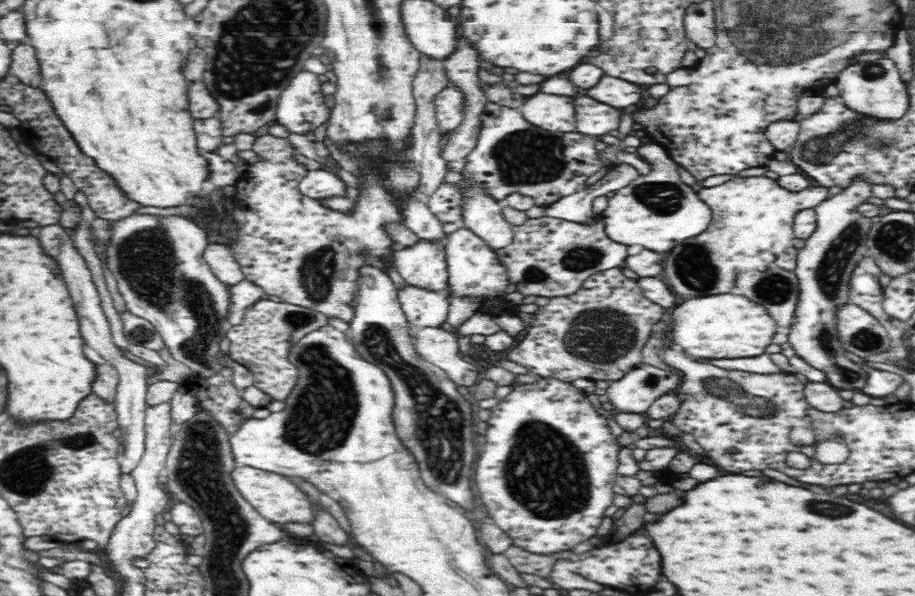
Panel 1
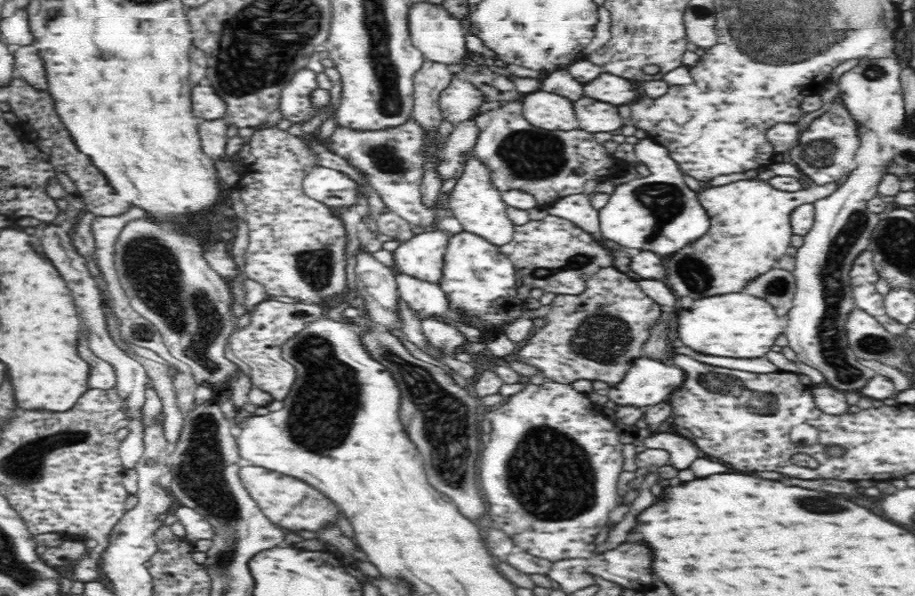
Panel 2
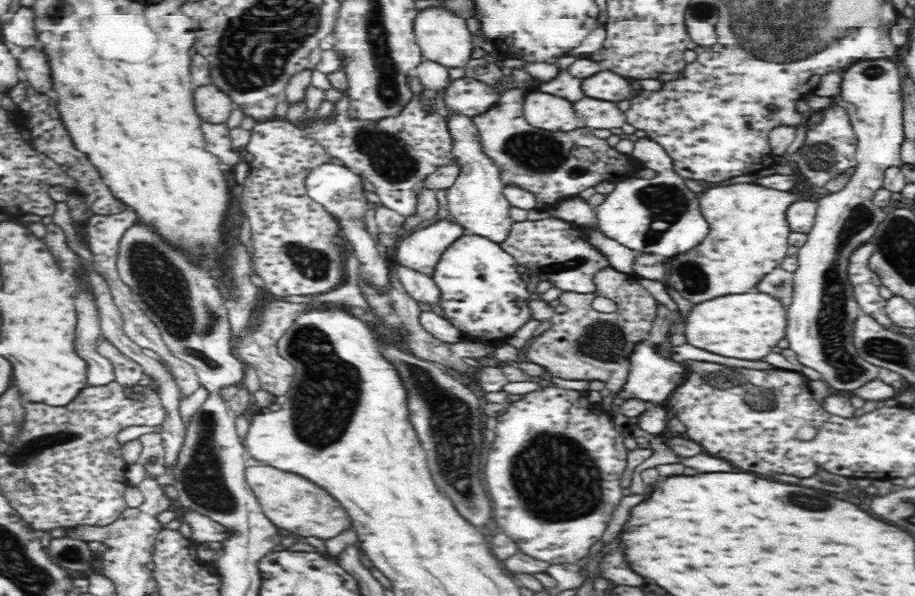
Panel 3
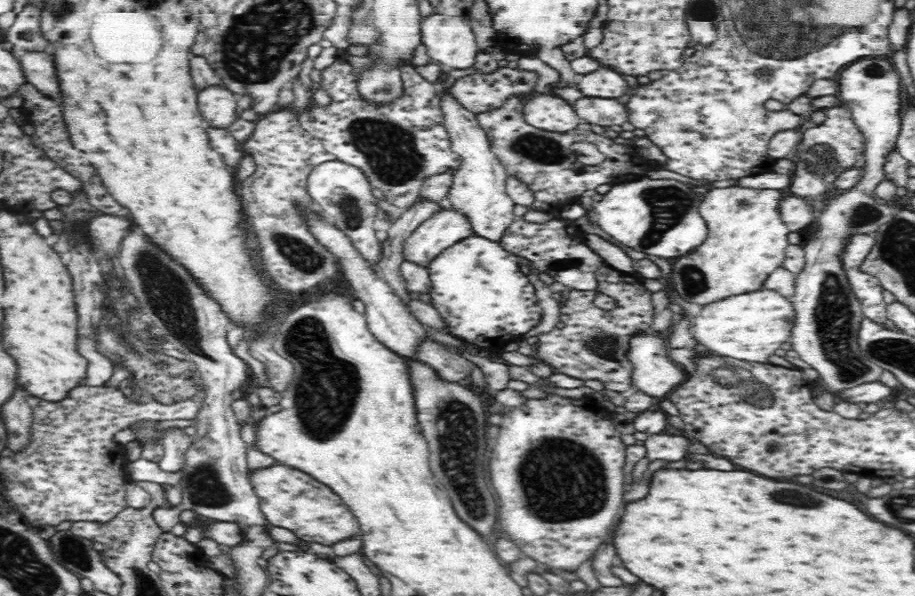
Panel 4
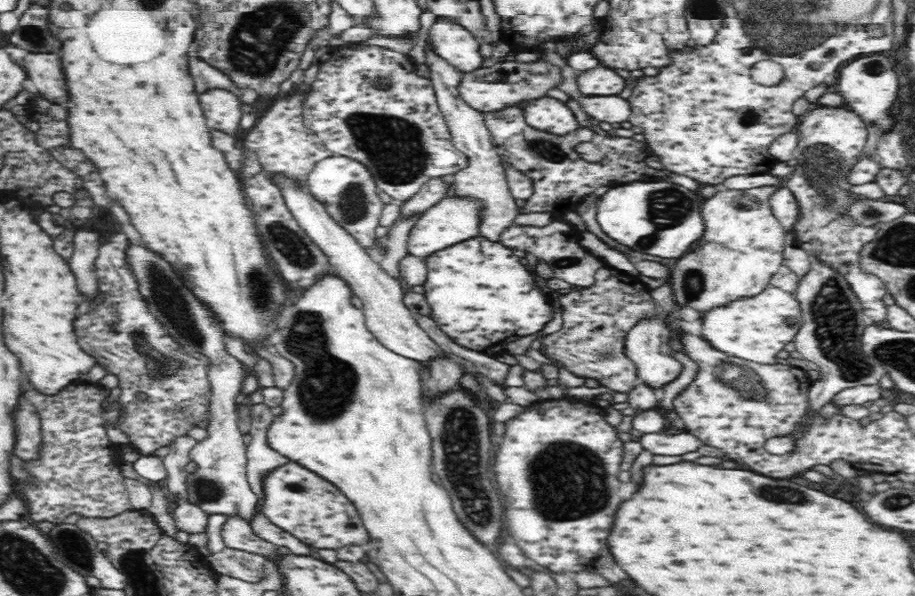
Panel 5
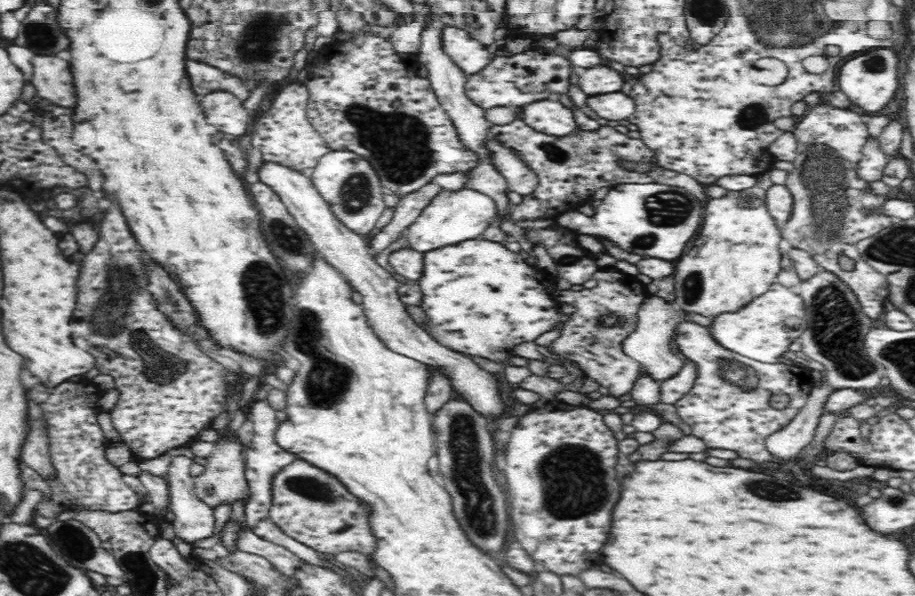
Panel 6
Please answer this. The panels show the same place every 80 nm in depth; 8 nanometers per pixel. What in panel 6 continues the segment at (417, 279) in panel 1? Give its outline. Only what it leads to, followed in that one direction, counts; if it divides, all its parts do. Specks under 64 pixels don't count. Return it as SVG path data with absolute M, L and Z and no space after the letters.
M442 190L422 212L422 215L402 234L408 240L408 248L422 255L426 252L436 251L449 245L459 244L464 240L480 238L486 226L492 222L495 204L479 192L465 190Z

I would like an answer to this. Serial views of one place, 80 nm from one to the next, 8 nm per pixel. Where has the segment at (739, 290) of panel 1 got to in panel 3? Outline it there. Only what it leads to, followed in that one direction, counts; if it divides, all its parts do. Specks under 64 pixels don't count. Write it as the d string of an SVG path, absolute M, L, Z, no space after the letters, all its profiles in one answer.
M778 266L773 268L769 274L766 274L766 276L764 276L756 286L752 287L752 290L748 290L748 292L767 294L774 300L777 300L783 308L787 309L788 306L792 304L794 290L793 281L793 274Z

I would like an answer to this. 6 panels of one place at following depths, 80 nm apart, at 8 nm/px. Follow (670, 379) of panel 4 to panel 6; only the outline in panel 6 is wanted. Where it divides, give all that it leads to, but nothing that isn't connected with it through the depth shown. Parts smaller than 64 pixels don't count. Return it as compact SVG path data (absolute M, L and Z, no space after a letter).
M652 296L652 300L646 302L644 310L638 312L636 328L623 340L623 352L632 360L640 362L641 374L648 378L654 378L661 383L672 376L676 376L683 366L680 355L670 348L670 340L674 336L675 327L680 321L686 320L684 314L676 314L672 306L668 306L664 300Z

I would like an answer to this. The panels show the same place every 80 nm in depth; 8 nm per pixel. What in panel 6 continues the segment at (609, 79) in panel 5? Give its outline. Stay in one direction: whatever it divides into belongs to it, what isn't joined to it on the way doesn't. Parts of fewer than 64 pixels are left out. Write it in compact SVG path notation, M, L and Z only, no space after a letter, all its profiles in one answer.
M596 66L596 68L588 68L588 70L572 68L578 76L574 76L574 82L588 96L598 96L598 94L610 94L612 92L621 92L624 78L618 71L604 66Z

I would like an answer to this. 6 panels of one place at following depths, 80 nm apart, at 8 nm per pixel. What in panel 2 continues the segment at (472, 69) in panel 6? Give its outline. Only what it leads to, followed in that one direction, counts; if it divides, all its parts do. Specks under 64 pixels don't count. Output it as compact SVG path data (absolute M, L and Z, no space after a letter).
M427 2L410 3L408 7L408 32L411 43L421 52L426 61L447 65L456 64L466 52L466 32L462 31L461 20L450 15L444 6Z

